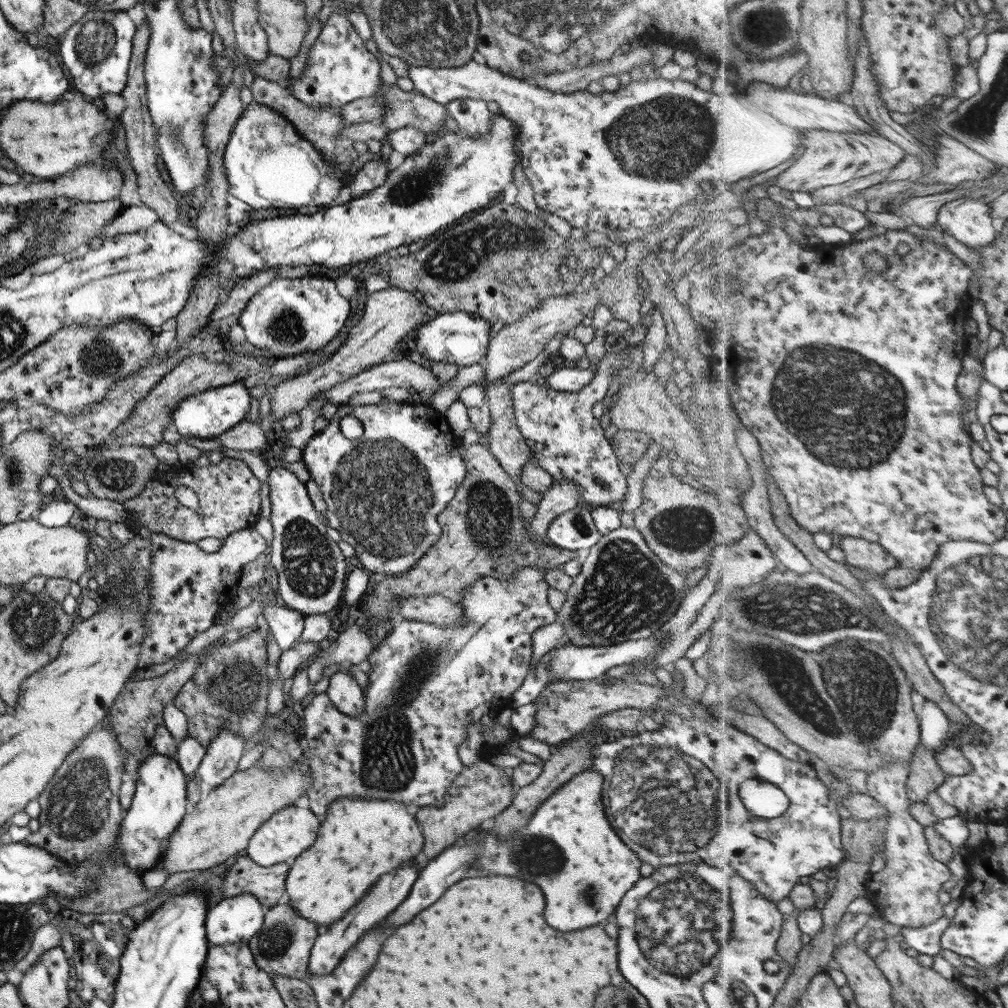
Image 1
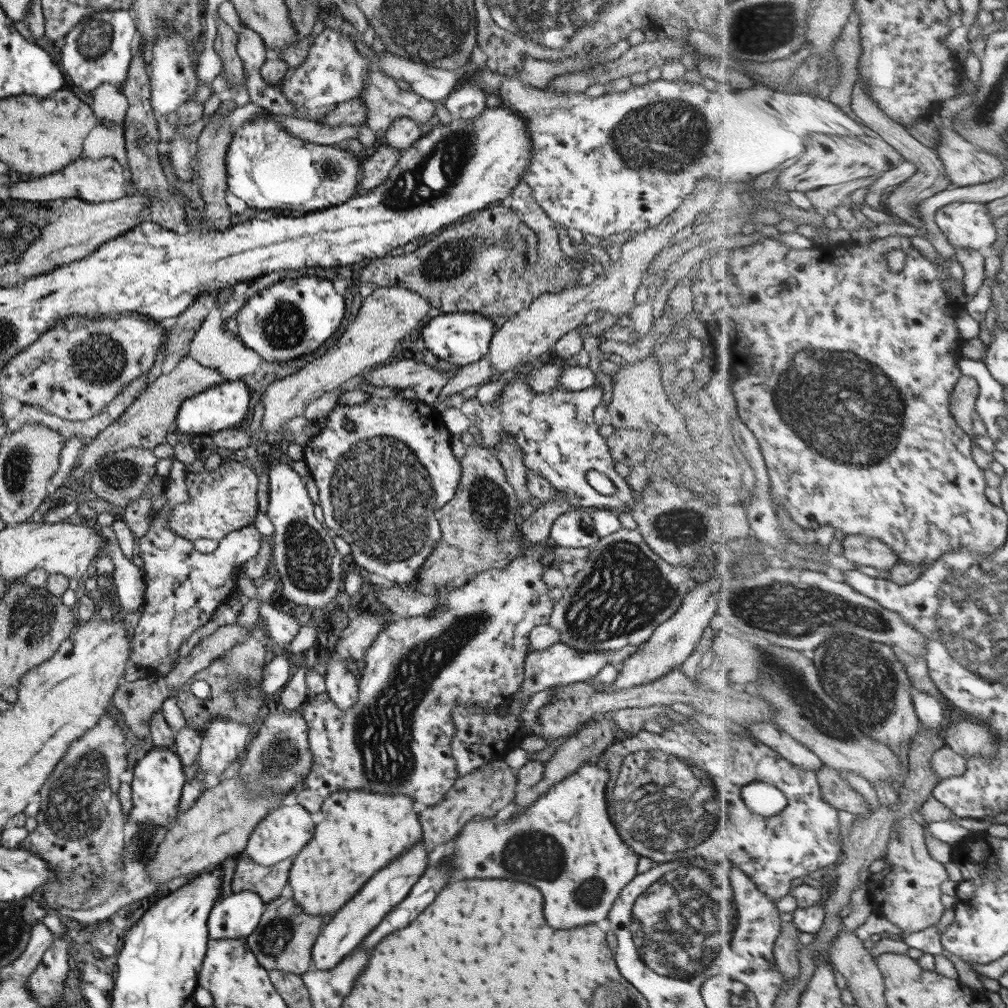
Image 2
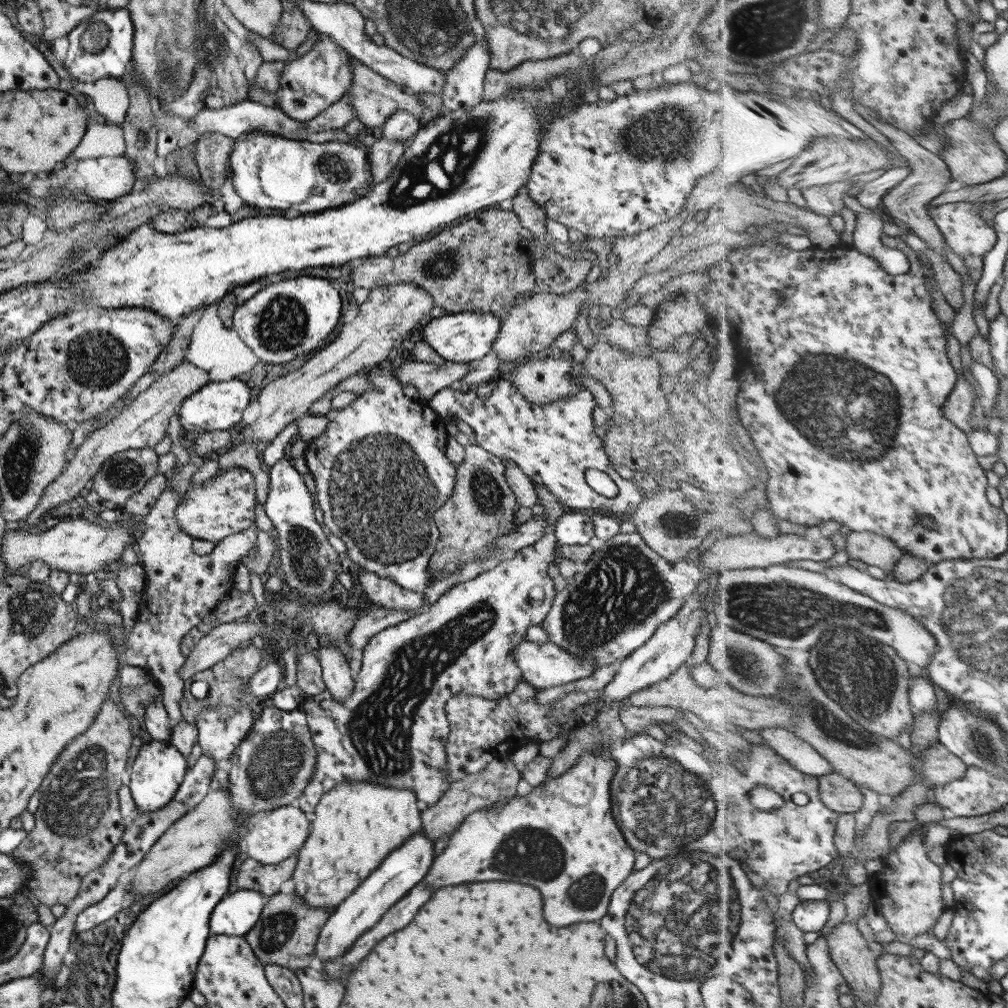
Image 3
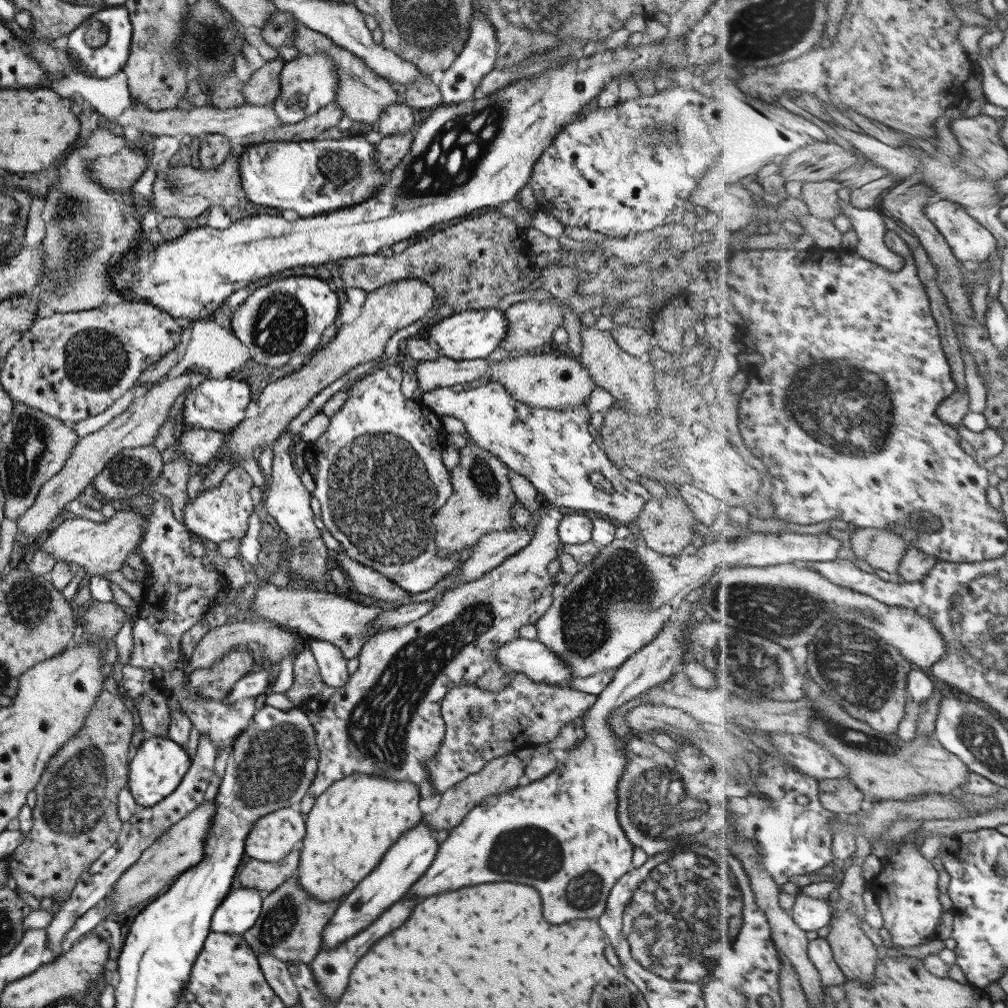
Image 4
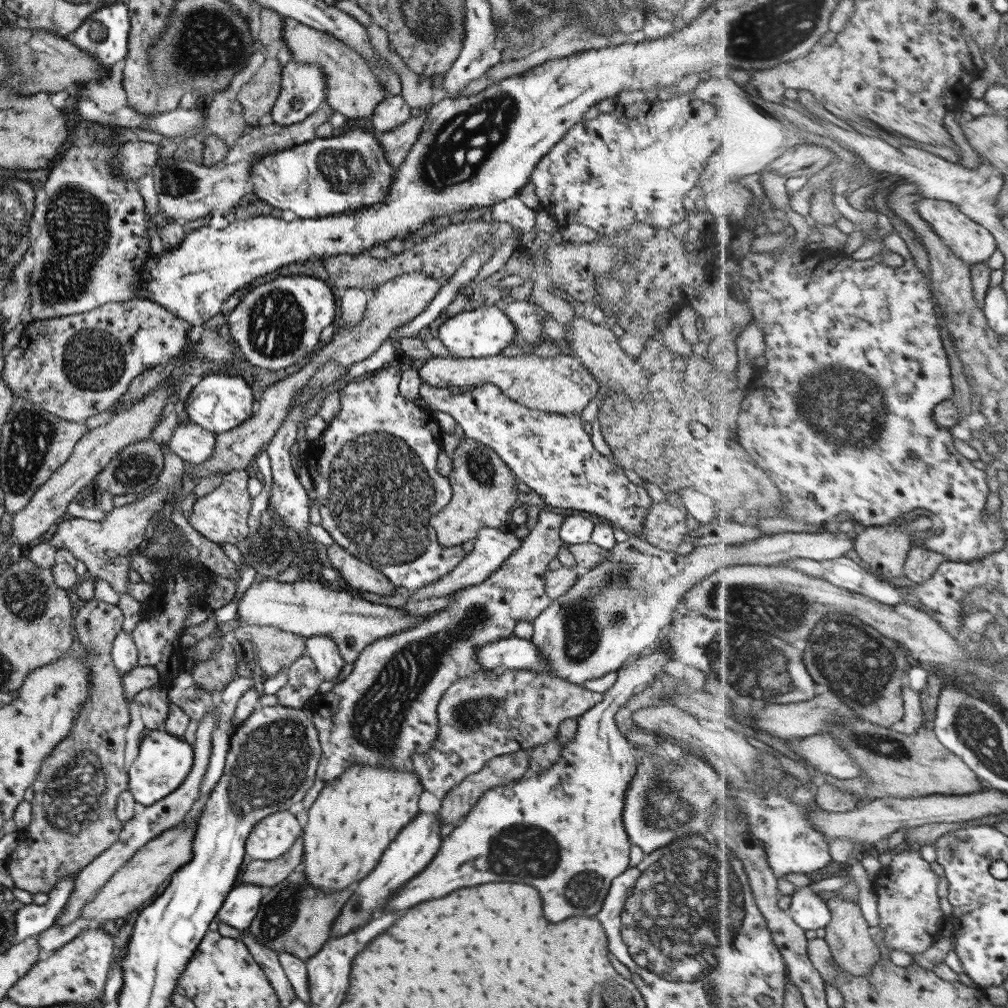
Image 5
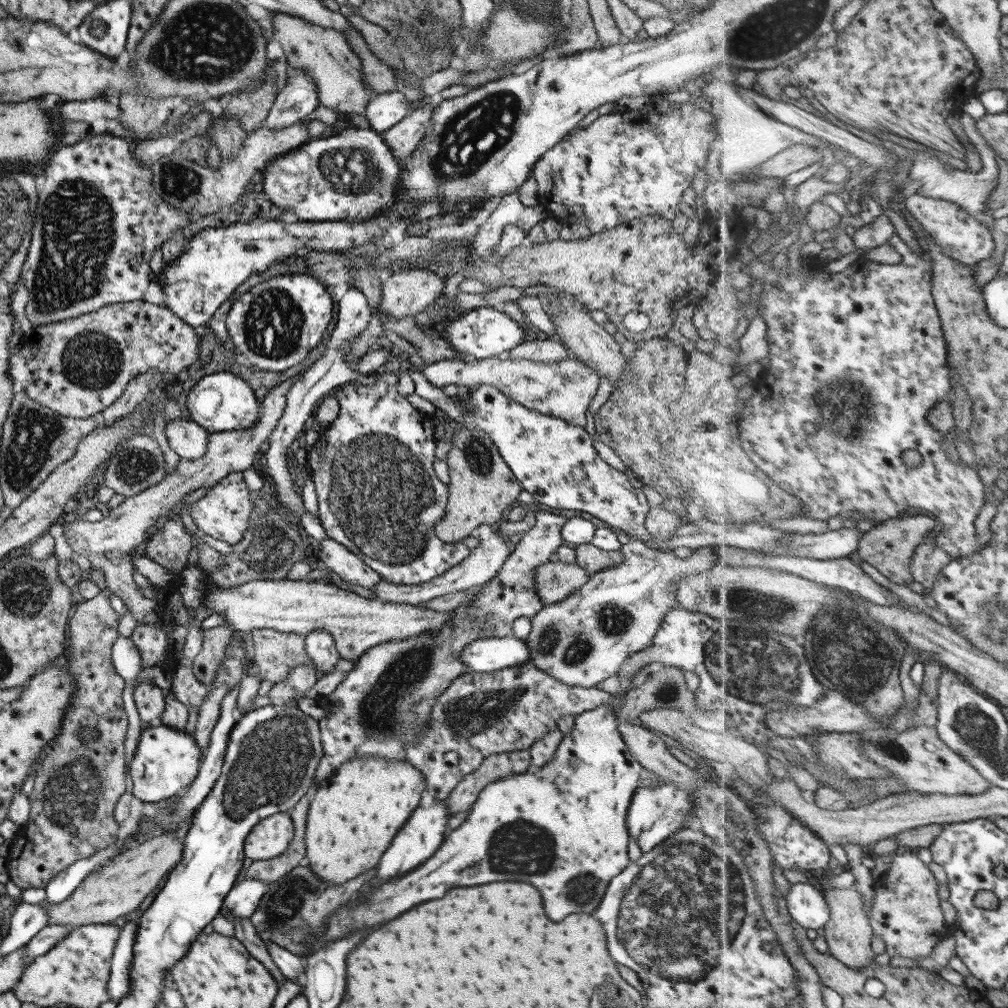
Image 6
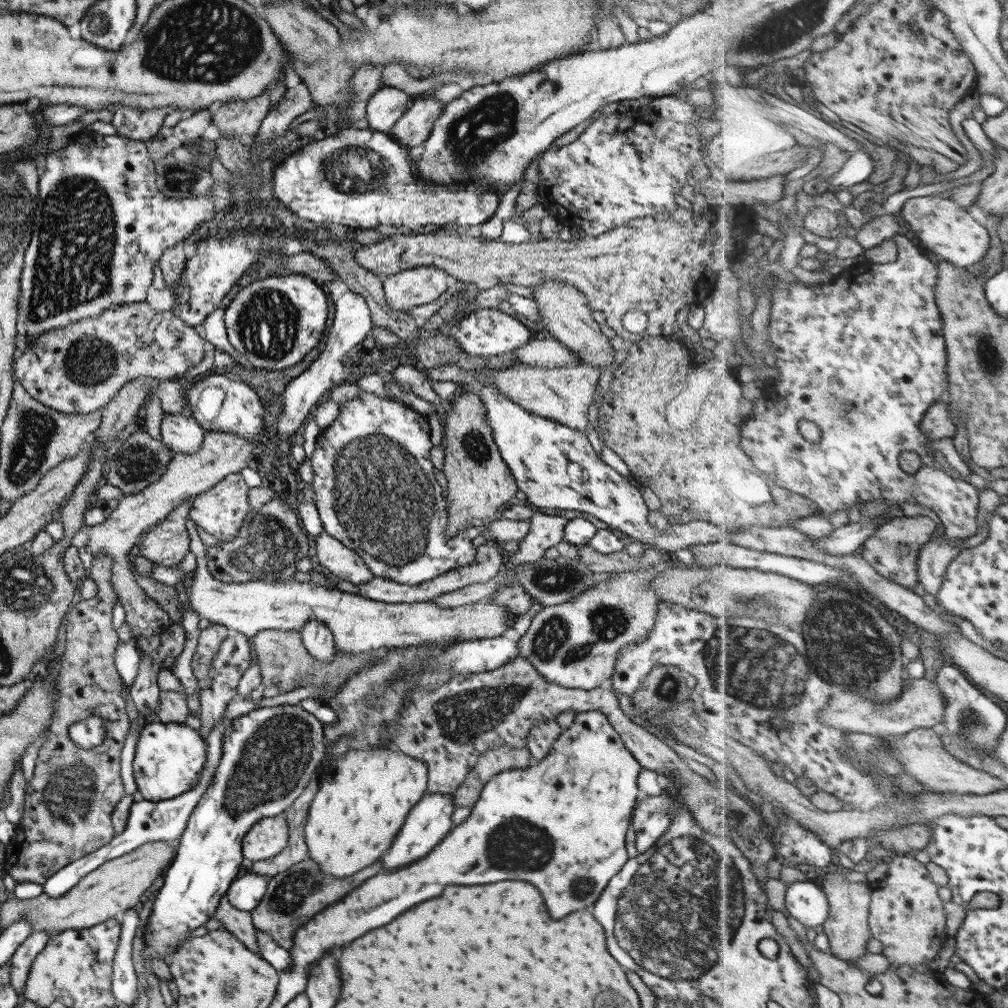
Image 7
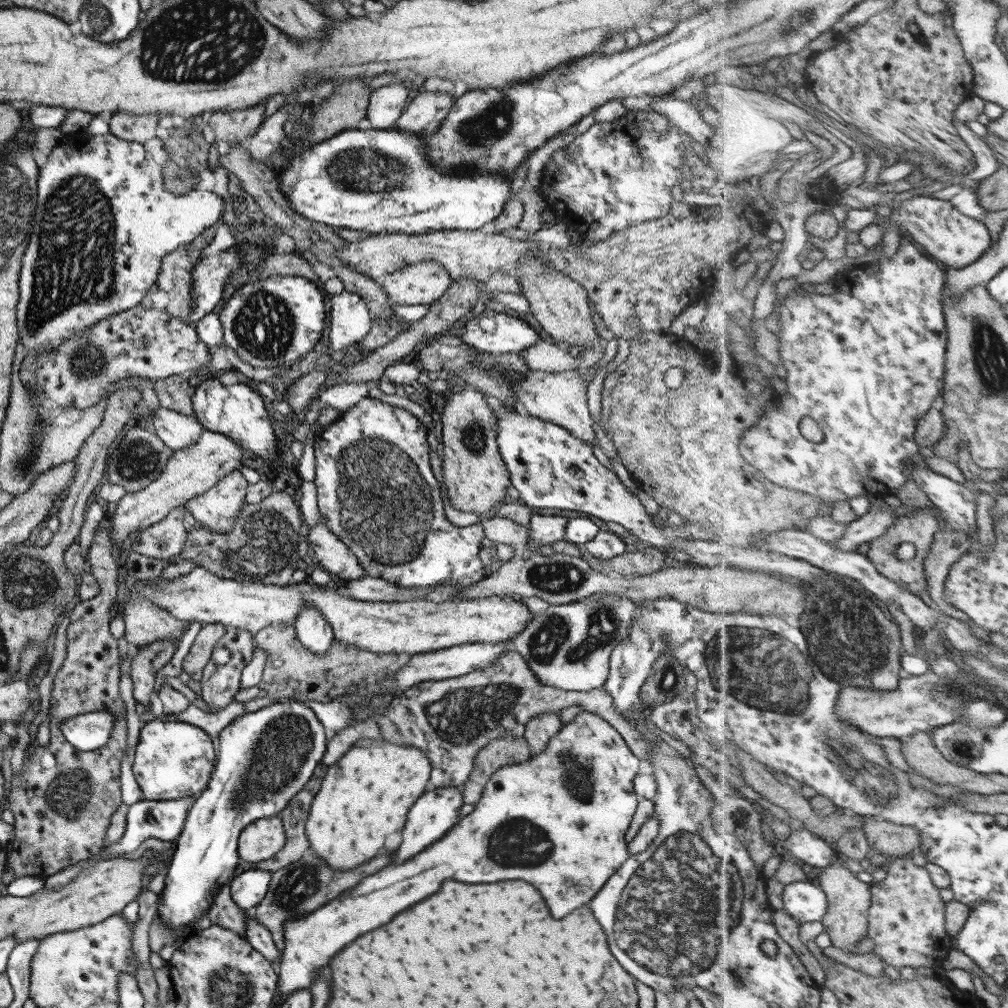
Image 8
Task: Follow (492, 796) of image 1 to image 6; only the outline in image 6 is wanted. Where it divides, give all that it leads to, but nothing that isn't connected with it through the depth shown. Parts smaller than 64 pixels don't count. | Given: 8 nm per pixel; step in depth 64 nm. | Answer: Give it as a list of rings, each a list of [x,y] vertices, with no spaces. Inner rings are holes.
[[[518,750],[496,754],[484,758],[482,764],[456,785],[454,790],[445,799],[448,807],[448,816],[470,810],[481,790],[499,778],[511,775],[528,773],[531,770],[531,753],[529,750]]]

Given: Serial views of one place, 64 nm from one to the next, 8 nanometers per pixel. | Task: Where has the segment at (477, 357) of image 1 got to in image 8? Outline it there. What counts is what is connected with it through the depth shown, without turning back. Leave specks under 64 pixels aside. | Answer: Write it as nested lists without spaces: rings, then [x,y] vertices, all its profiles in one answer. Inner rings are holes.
[[[478,310],[463,328],[462,342],[488,354],[520,353],[540,340],[533,327],[507,312]]]

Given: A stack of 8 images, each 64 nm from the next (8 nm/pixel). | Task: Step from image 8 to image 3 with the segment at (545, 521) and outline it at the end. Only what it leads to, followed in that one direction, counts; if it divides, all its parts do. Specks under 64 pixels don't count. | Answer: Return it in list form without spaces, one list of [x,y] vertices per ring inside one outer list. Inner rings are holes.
[[[545,488],[538,489],[537,493],[544,501],[548,521],[544,536],[539,541],[522,548],[513,556],[503,558],[495,568],[480,573],[467,583],[454,585],[422,614],[375,634],[363,648],[361,670],[354,678],[354,692],[348,700],[338,702],[324,690],[323,694],[306,698],[299,706],[306,716],[317,756],[312,778],[298,798],[298,806],[304,813],[311,815],[325,792],[337,784],[350,781],[412,789],[417,800],[432,805],[448,790],[452,782],[447,782],[445,764],[450,732],[446,702],[454,694],[482,696],[496,702],[498,698],[514,692],[523,677],[511,656],[511,650],[526,639],[529,626],[541,624],[557,593],[548,576],[548,564],[559,558],[554,527],[565,513],[564,506],[553,499]]]

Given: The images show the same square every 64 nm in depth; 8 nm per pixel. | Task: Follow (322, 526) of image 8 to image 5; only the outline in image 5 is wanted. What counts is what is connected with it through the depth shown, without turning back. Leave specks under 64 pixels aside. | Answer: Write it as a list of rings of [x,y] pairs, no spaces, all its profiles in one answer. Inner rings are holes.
[[[331,544],[327,548],[330,564],[341,575],[342,583],[353,586],[361,591],[373,592],[380,595],[394,595],[397,587],[386,578],[378,569],[358,560],[350,554],[343,546]]]

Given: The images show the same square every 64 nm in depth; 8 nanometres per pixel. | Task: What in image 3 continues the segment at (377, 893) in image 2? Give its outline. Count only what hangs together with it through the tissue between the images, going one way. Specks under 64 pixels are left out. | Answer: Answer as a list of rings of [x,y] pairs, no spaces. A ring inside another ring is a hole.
[[[424,832],[413,834],[388,854],[388,858],[364,882],[361,882],[348,898],[334,908],[330,918],[324,923],[316,943],[315,964],[335,961],[338,956],[342,956],[344,950],[348,950],[360,934],[370,930],[386,914],[388,908],[392,908],[398,900],[402,900],[420,883],[420,880],[423,880],[434,859],[434,842]]]

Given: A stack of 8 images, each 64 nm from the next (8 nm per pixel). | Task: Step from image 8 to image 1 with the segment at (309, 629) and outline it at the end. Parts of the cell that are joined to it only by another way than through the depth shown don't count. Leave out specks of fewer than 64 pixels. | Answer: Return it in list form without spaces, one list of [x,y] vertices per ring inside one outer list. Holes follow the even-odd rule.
[[[346,671],[330,675],[330,686],[325,694],[339,713],[354,718],[364,712],[364,692],[353,675]]]

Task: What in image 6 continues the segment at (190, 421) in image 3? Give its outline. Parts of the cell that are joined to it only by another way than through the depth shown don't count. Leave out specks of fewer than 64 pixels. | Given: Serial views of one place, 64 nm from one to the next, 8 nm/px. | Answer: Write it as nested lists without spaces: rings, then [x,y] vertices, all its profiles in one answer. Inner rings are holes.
[[[220,371],[204,376],[187,393],[190,418],[208,433],[246,430],[255,425],[260,416],[259,402],[254,391],[242,377]]]

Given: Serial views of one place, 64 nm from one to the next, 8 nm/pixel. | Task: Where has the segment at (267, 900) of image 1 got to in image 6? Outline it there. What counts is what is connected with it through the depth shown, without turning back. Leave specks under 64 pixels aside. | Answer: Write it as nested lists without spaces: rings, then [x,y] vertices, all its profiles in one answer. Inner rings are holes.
[[[313,782],[308,787],[306,794],[287,812],[294,825],[294,838],[292,838],[288,848],[270,860],[254,861],[246,870],[246,879],[258,879],[270,884],[305,861],[305,825],[308,809],[316,791],[317,786]]]

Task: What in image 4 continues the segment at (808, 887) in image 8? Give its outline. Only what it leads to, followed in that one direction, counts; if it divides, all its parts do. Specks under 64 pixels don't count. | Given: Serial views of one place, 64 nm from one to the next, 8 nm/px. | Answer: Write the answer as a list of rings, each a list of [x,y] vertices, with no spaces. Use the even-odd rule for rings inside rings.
[[[799,894],[792,909],[795,921],[806,931],[822,930],[833,922],[833,905],[830,900]]]

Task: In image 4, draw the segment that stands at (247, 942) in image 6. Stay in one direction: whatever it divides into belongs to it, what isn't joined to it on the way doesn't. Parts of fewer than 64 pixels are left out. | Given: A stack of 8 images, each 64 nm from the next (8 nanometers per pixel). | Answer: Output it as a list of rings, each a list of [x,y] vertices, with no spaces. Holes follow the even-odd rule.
[[[256,953],[256,957],[263,970],[266,982],[285,1006],[291,1007],[300,1003],[299,992],[288,972],[287,964],[276,956],[270,956],[270,954]]]

